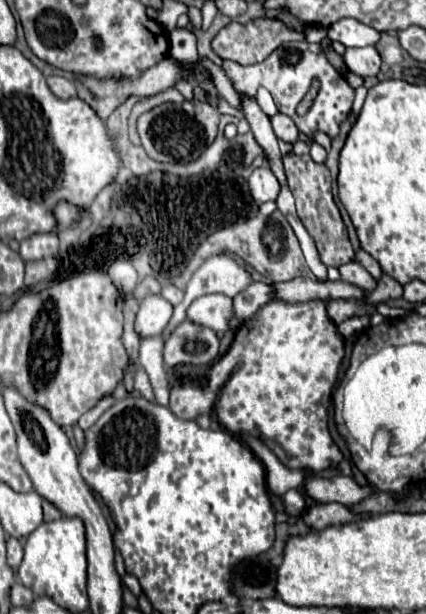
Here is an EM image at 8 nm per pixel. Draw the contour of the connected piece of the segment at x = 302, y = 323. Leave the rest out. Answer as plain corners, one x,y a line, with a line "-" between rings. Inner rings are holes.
273,300
247,320
237,332
229,352
215,368
233,368
225,386
217,392
219,422
231,432
255,432
287,468
309,468
323,472
337,466
343,456
329,434
329,400
333,384
339,376
339,366
345,358
345,340
339,328
327,318
327,302
281,302

